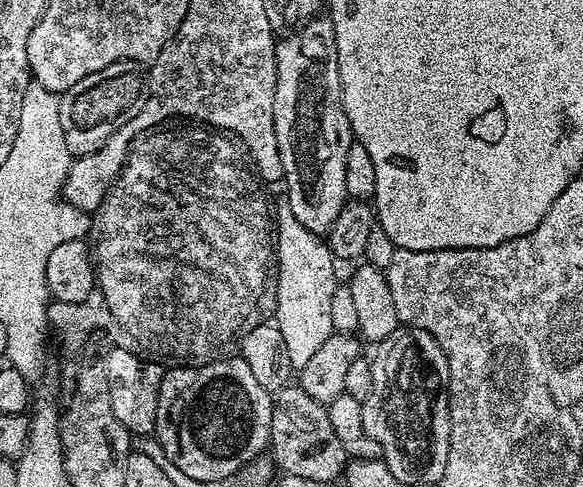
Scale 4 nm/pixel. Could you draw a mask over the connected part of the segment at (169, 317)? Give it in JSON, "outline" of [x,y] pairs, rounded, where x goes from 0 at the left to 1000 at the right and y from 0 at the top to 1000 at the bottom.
{"outline":[[[274,253],[257,265],[249,267],[247,273],[238,275],[232,283],[220,316],[218,331],[211,337],[211,349],[204,353],[204,361],[196,380],[184,390],[184,405],[177,415],[172,417],[166,431],[166,444],[170,444],[170,454],[166,446],[166,468],[161,472],[160,489],[160,526],[163,532],[163,575],[166,579],[166,602],[168,608],[177,608],[177,626],[184,634],[149,634],[148,624],[141,626],[103,626],[99,622],[87,622],[81,628],[81,665],[91,678],[91,684],[96,684],[101,690],[101,700],[108,706],[108,774],[115,780],[115,786],[127,786],[136,768],[139,756],[139,739],[136,741],[136,731],[142,725],[142,715],[149,708],[149,690],[161,680],[163,674],[170,674],[173,682],[185,684],[190,690],[189,706],[192,710],[213,717],[223,725],[232,725],[237,733],[247,737],[257,737],[261,741],[271,741],[274,745],[321,745],[326,743],[329,749],[357,749],[362,741],[374,741],[376,735],[391,731],[398,723],[396,717],[412,706],[417,698],[417,690],[422,688],[427,680],[434,680],[434,671],[453,665],[456,647],[470,645],[472,624],[475,622],[475,573],[479,571],[475,559],[475,546],[472,542],[472,491],[468,485],[468,437],[458,431],[458,405],[449,396],[448,374],[432,341],[427,337],[425,324],[419,320],[413,312],[412,300],[405,296],[395,279],[384,277],[381,271],[370,269],[367,263],[357,261],[348,253]]]}

